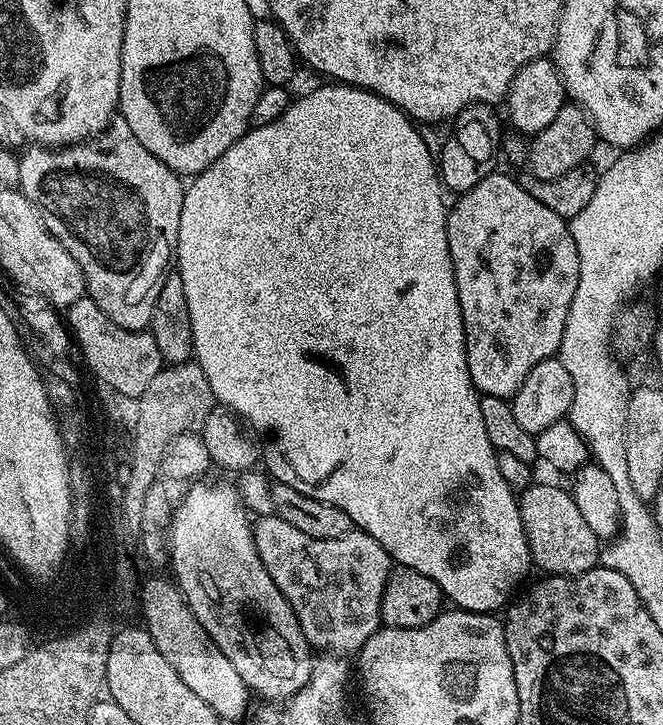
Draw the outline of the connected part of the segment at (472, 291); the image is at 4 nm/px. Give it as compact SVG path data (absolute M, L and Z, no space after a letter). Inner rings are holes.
M494 170L478 186L470 190L459 193L455 197L456 205L448 208L448 225L446 234L448 235L448 245L450 246L450 258L454 266L454 282L458 290L458 302L462 310L462 322L464 323L464 341L466 342L466 362L470 370L472 384L477 393L494 398L502 398L511 401L512 395L526 382L526 374L538 366L538 362L551 360L559 353L562 342L562 330L566 330L566 314L570 314L570 302L574 302L574 290L578 286L580 271L578 270L578 250L574 246L574 238L568 229L569 221L564 220L554 210L542 206L538 198L526 194L526 190L520 185L519 179L507 176L501 170Z

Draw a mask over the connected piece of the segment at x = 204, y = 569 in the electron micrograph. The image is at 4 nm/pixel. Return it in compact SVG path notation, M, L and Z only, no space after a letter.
M196 482L191 485L192 488L184 497L175 505L171 520L171 543L170 543L170 569L171 575L174 577L175 583L178 585L180 594L183 596L188 608L194 614L194 618L198 618L198 622L206 630L206 634L210 634L210 638L218 646L218 650L222 650L222 654L226 654L226 658L230 658L230 663L234 666L234 670L238 670L238 674L242 674L242 682L246 682L246 686L253 693L256 692L264 702L283 702L291 700L293 696L297 696L302 690L302 686L306 686L306 682L310 682L310 674L312 673L312 661L314 659L314 649L308 640L302 634L302 626L298 622L298 618L294 614L294 610L290 606L290 602L282 594L282 590L278 590L278 586L274 586L274 578L270 578L270 574L266 570L266 566L262 566L262 558L256 549L256 538L254 535L254 524L250 519L250 513L244 507L244 502L235 487L231 483L228 484L204 484L208 482Z

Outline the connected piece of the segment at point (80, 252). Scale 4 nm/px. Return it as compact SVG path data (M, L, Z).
M116 118L104 131L99 132L90 140L67 146L29 147L20 156L20 183L18 187L20 193L40 211L50 234L54 234L54 238L58 238L58 242L62 242L62 246L66 246L66 250L70 250L74 262L78 262L78 266L82 266L86 295L95 302L98 310L102 310L102 314L106 314L106 318L110 318L110 322L114 322L126 330L145 331L152 323L154 302L158 302L158 290L162 290L162 282L174 260L178 226L182 218L185 181L177 172L170 170L170 166L166 166L166 162L154 158L154 154L150 154L150 150L146 150L146 146L142 146L142 142L138 142L138 138L134 138L130 126L126 126L126 122L122 118Z

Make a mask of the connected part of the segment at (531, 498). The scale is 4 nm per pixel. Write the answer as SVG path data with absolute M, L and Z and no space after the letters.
M534 482L526 491L519 493L518 499L532 562L537 569L541 568L541 573L577 576L600 564L602 542L582 519L582 514L567 487L559 488L556 484Z

